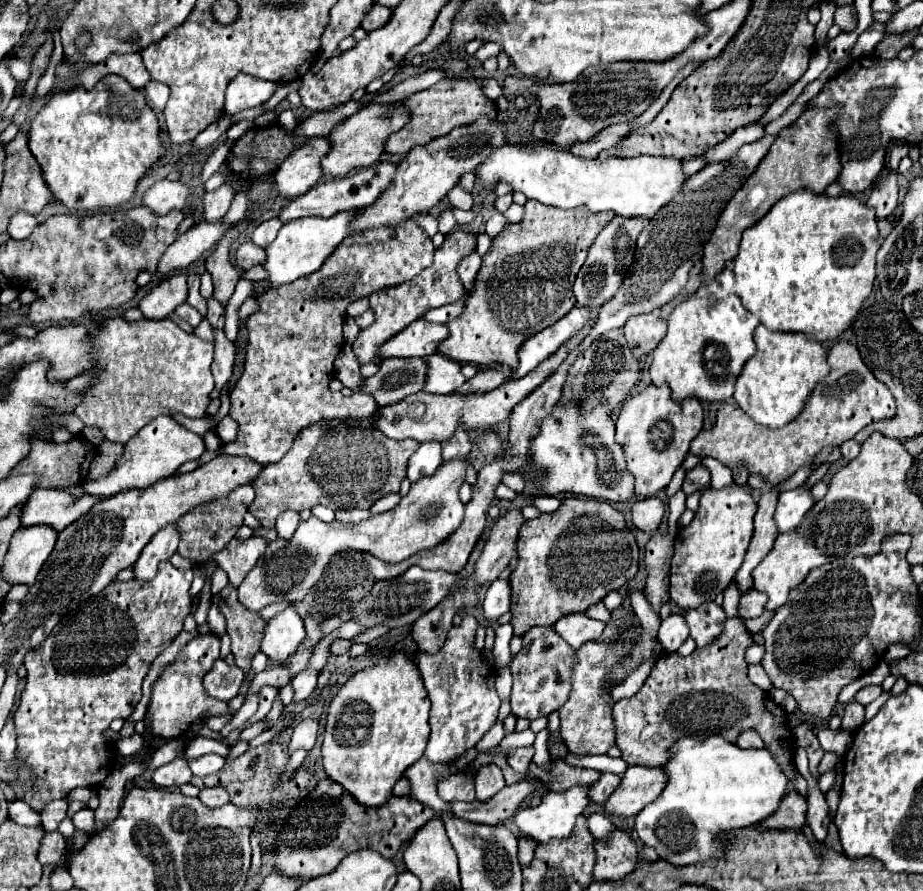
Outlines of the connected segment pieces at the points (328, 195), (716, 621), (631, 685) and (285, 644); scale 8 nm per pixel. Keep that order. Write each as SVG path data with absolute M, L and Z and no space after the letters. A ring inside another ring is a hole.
M378 163L376 167L358 169L344 179L334 179L334 181L324 181L320 185L314 185L304 195L294 197L286 207L282 207L278 219L282 223L290 223L290 221L296 221L302 217L332 217L338 211L362 209L362 207L370 205L372 201L376 201L376 197L382 193L382 189L386 185L390 185L388 181L390 181L394 169L396 169L396 165L392 165L392 163Z
M706 601L706 605L700 605L698 609L684 611L682 617L690 629L690 637L696 641L698 647L702 647L714 641L714 637L718 637L718 633L722 631L726 613L714 601Z
M646 665L642 669L638 669L638 675L630 675L626 681L622 681L622 685L614 687L612 697L610 697L610 705L620 701L622 697L632 697L642 687L644 679L646 679ZM612 699L614 699L614 703L612 703Z
M286 607L284 611L276 613L264 629L260 651L278 663L286 663L288 657L298 649L304 639L304 623L294 607Z

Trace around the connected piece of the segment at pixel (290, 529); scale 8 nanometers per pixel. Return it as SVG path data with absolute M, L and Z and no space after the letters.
M294 511L282 513L282 515L276 519L276 531L278 531L278 537L280 537L280 539L290 539L290 537L294 535L294 531L296 531L298 521L300 521L298 513L294 513Z

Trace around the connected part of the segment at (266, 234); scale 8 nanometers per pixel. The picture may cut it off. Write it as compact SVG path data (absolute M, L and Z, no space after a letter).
M268 219L268 221L262 221L260 225L254 227L252 235L250 235L250 241L254 241L256 245L260 247L268 247L274 239L276 239L276 233L278 229L282 227L282 223L278 219Z

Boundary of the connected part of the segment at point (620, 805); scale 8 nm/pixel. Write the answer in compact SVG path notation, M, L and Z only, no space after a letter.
M628 767L616 791L606 799L606 803L602 803L604 813L632 817L662 793L662 785L666 785L662 769Z

